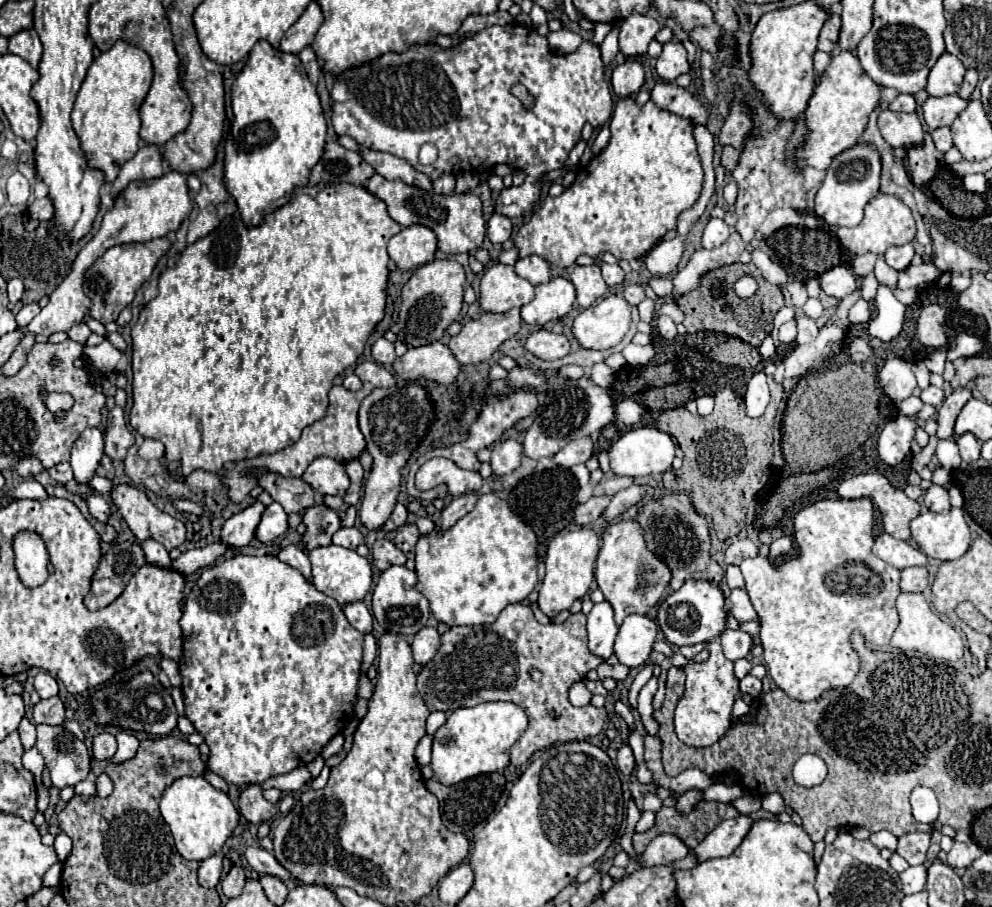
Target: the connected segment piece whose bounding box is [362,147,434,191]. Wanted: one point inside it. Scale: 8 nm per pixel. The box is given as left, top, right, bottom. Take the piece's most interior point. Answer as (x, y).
(388, 166)

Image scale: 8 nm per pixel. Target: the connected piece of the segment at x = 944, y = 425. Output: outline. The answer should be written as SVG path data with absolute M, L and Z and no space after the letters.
M954 389L950 397L942 403L938 409L938 439L952 439L954 435L954 423L960 413L960 409L970 401L970 391L968 389Z

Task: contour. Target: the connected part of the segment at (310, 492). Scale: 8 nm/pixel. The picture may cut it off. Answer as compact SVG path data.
M254 469L254 473L258 475L260 487L262 487L264 491L268 491L268 493L272 495L272 499L286 509L286 513L300 513L300 511L304 511L304 509L308 509L308 507L314 505L314 489L312 489L302 477L288 477L288 479L284 479L282 475L264 473L264 471L260 471L260 469Z

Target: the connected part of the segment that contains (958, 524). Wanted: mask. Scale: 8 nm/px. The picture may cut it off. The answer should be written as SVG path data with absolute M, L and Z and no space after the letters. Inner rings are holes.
M952 507L946 513L924 511L912 519L910 529L918 547L928 557L940 561L960 559L972 543L970 529L960 507Z

